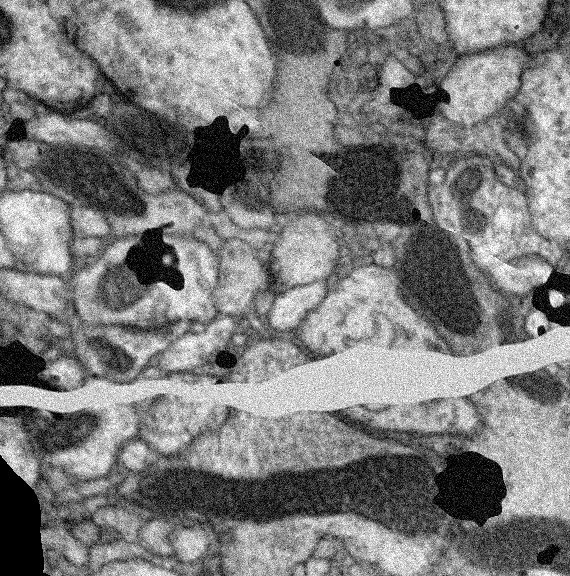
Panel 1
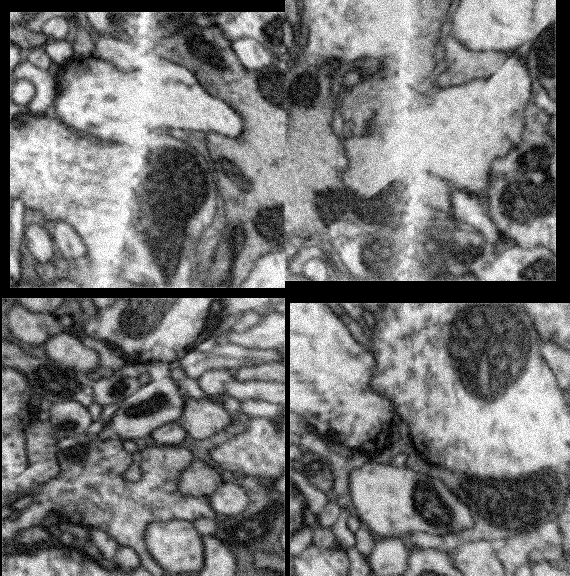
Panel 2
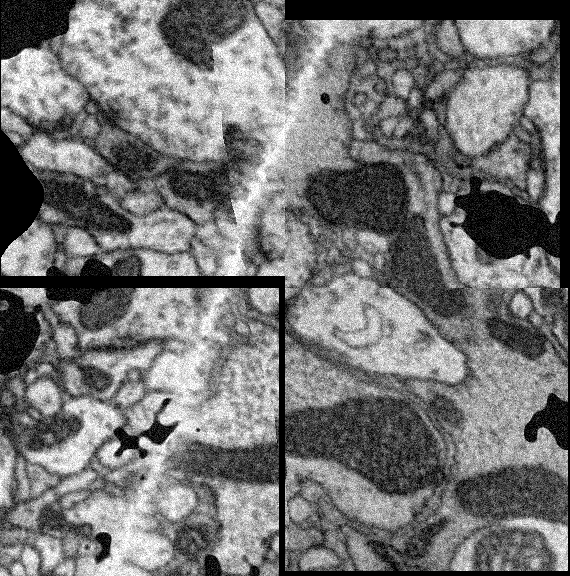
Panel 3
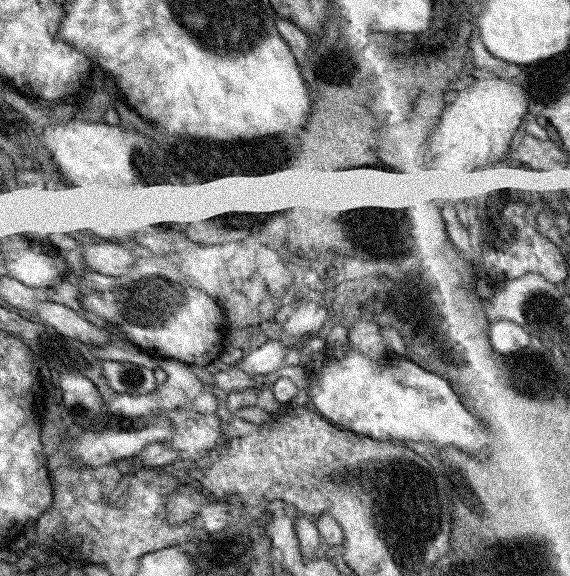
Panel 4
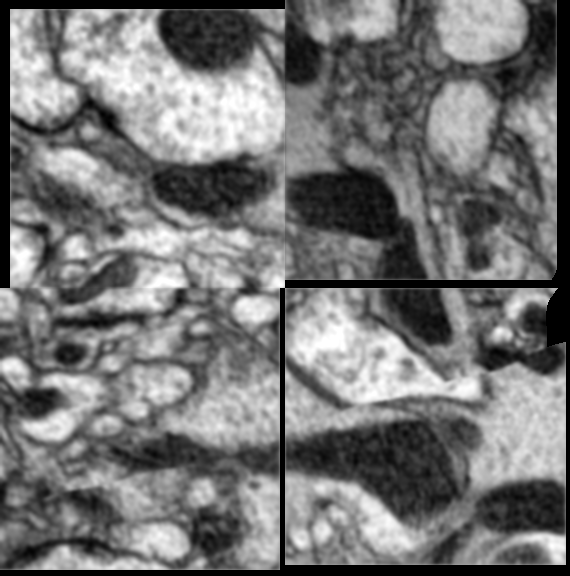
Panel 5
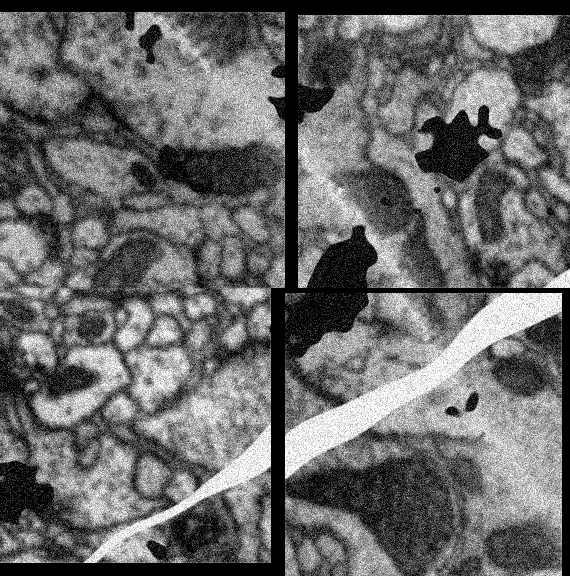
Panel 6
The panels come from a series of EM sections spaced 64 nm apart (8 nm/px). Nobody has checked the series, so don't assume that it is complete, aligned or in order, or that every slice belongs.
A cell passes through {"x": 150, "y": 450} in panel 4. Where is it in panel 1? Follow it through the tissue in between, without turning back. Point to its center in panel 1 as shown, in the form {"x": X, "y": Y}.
{"x": 133, "y": 456}

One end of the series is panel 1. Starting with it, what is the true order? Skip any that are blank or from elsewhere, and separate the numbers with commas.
1, 3, 5, 6, 4, 2

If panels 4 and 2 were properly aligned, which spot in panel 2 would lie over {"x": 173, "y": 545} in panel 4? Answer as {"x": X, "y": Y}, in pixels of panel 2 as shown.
{"x": 179, "y": 519}

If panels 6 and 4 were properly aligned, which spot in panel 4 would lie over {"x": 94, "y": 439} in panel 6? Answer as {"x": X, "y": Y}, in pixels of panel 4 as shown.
{"x": 121, "y": 479}

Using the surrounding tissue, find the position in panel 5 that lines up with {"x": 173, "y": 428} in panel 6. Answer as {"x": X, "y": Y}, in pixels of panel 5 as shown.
{"x": 172, "y": 440}

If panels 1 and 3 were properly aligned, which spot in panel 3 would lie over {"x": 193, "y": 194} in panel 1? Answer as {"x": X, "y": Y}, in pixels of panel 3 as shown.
{"x": 177, "y": 210}

